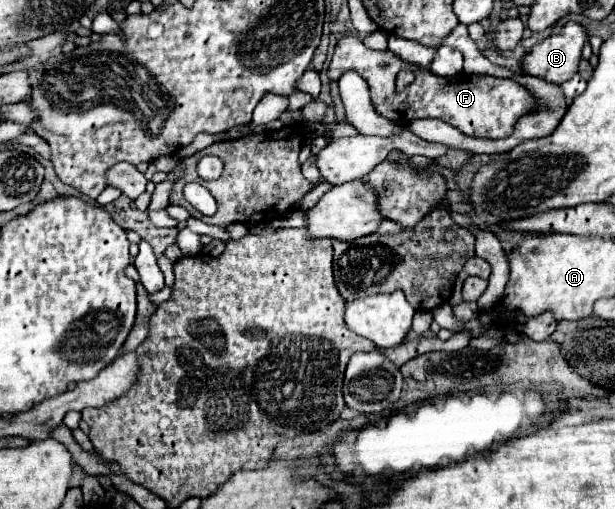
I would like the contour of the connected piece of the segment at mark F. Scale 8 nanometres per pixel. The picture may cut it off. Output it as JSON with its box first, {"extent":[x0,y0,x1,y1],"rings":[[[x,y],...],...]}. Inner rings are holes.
{"extent":[327,35,537,139],"rings":[[[345,35],[337,41],[327,75],[331,81],[339,81],[339,77],[345,71],[357,71],[369,85],[369,95],[371,95],[371,103],[375,111],[381,117],[401,127],[407,127],[407,123],[415,119],[441,119],[457,127],[461,133],[469,137],[503,139],[509,133],[513,133],[515,121],[521,115],[537,107],[533,95],[525,91],[525,87],[521,87],[513,79],[499,79],[499,77],[489,77],[489,75],[469,75],[469,73],[455,75],[453,79],[441,79],[427,69],[421,69],[413,63],[403,61],[389,49],[387,51],[367,49],[361,43],[361,39],[355,35]],[[401,69],[411,69],[415,73],[415,81],[403,91],[397,91],[395,79]]]}

